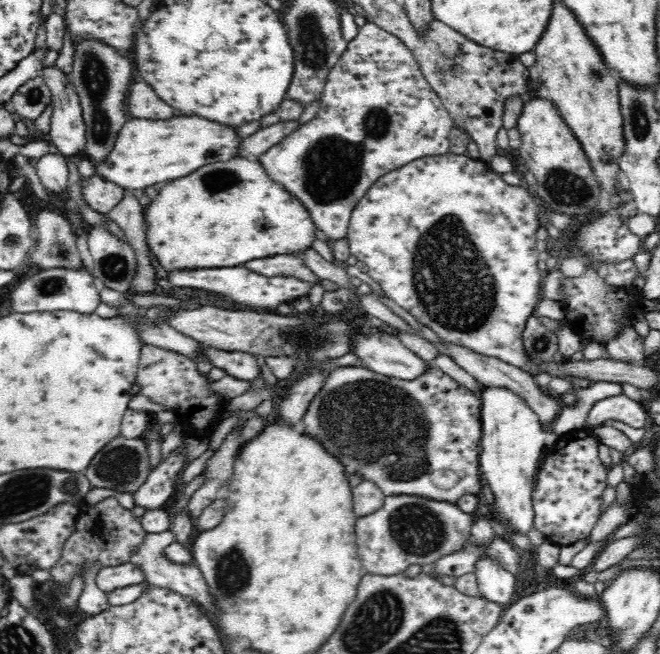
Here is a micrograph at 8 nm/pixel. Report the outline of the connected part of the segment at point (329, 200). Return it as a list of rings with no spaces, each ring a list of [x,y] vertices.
[[[368,22],[347,42],[346,50],[331,68],[316,116],[257,160],[272,180],[296,196],[309,210],[317,230],[325,232],[328,238],[344,239],[354,207],[374,182],[413,160],[448,153],[448,134],[453,126],[453,118],[426,81],[414,53],[397,36]]]

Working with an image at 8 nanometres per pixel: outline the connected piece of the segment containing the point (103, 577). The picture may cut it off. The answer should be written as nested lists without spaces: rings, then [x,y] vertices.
[[[128,562],[117,567],[101,568],[95,579],[100,590],[109,593],[116,588],[144,583],[145,574],[140,566]]]

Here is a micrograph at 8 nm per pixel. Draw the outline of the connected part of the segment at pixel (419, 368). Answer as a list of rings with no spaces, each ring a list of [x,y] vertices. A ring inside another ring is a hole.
[[[374,330],[365,336],[353,336],[353,351],[361,358],[362,366],[380,375],[402,380],[422,376],[431,362],[412,352],[396,335]]]

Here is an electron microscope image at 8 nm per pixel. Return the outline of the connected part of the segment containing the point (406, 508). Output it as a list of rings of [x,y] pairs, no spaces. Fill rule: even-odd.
[[[416,495],[385,496],[384,505],[372,514],[356,519],[356,544],[358,556],[362,560],[363,572],[380,576],[403,573],[411,565],[433,566],[440,558],[458,554],[471,538],[474,517],[463,512],[456,503],[426,499]]]

